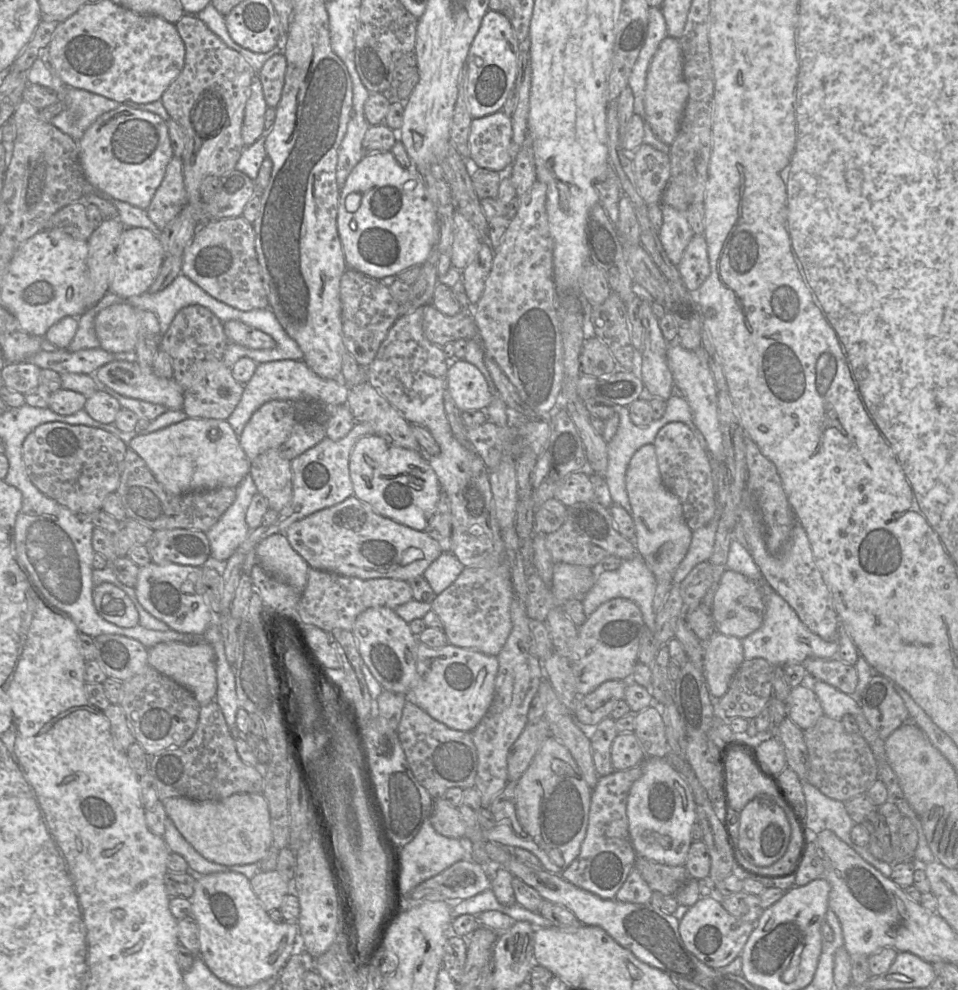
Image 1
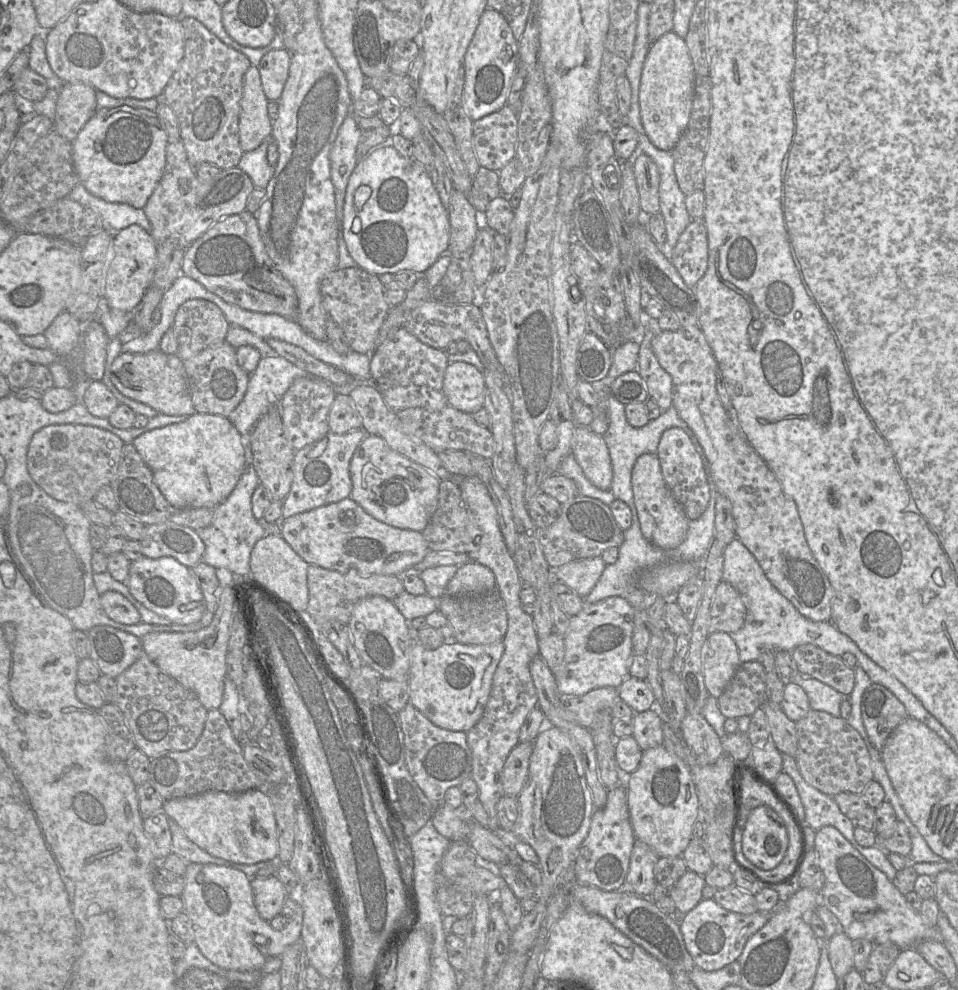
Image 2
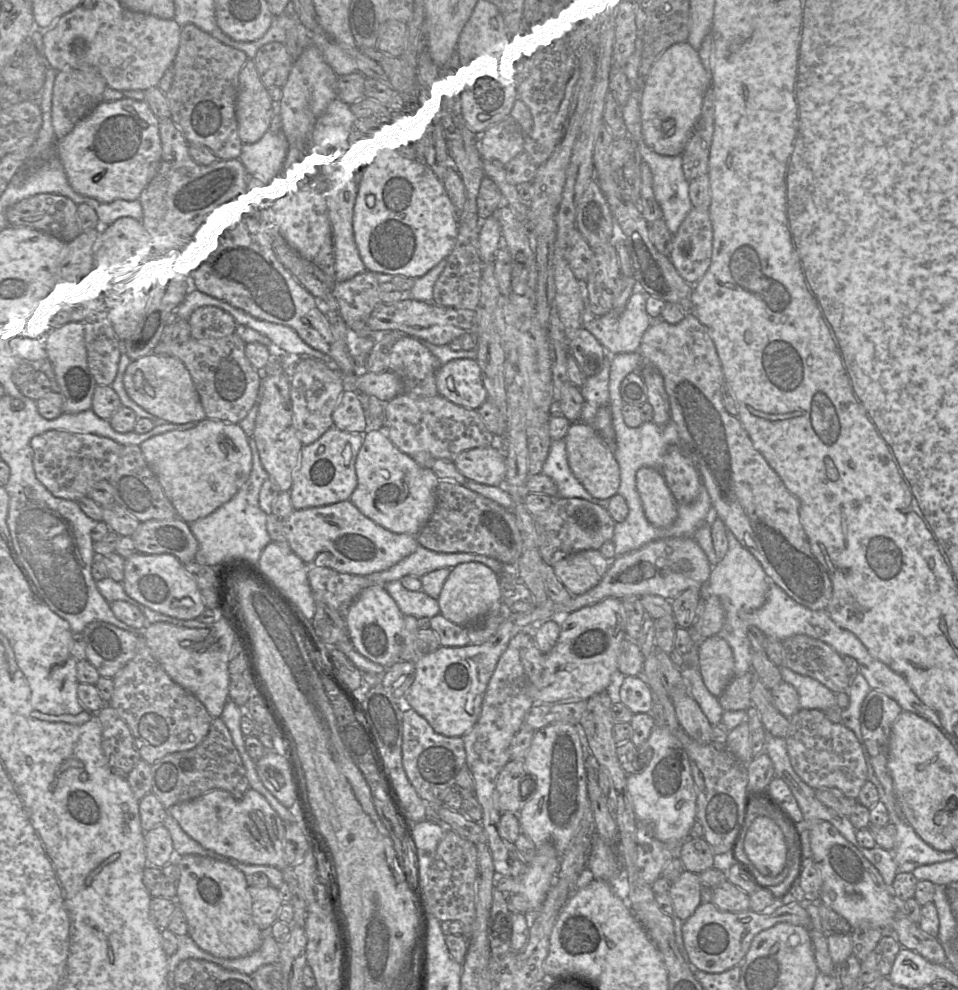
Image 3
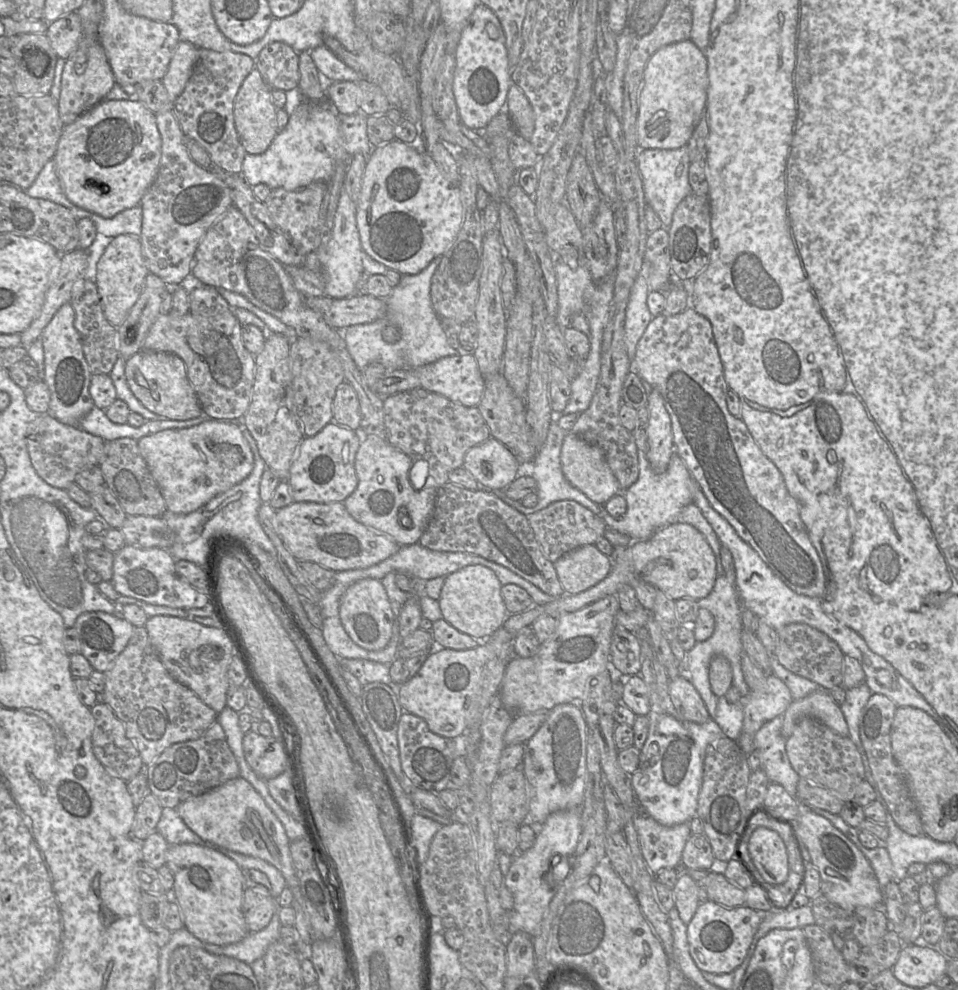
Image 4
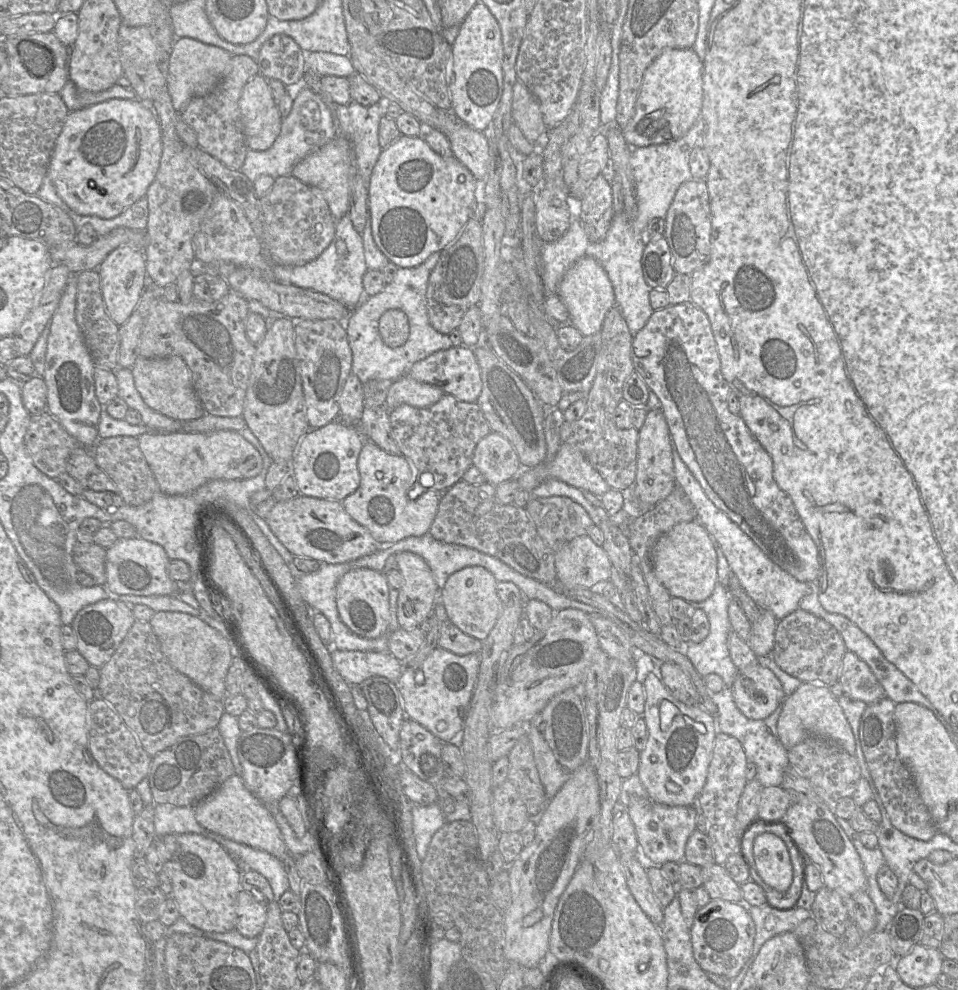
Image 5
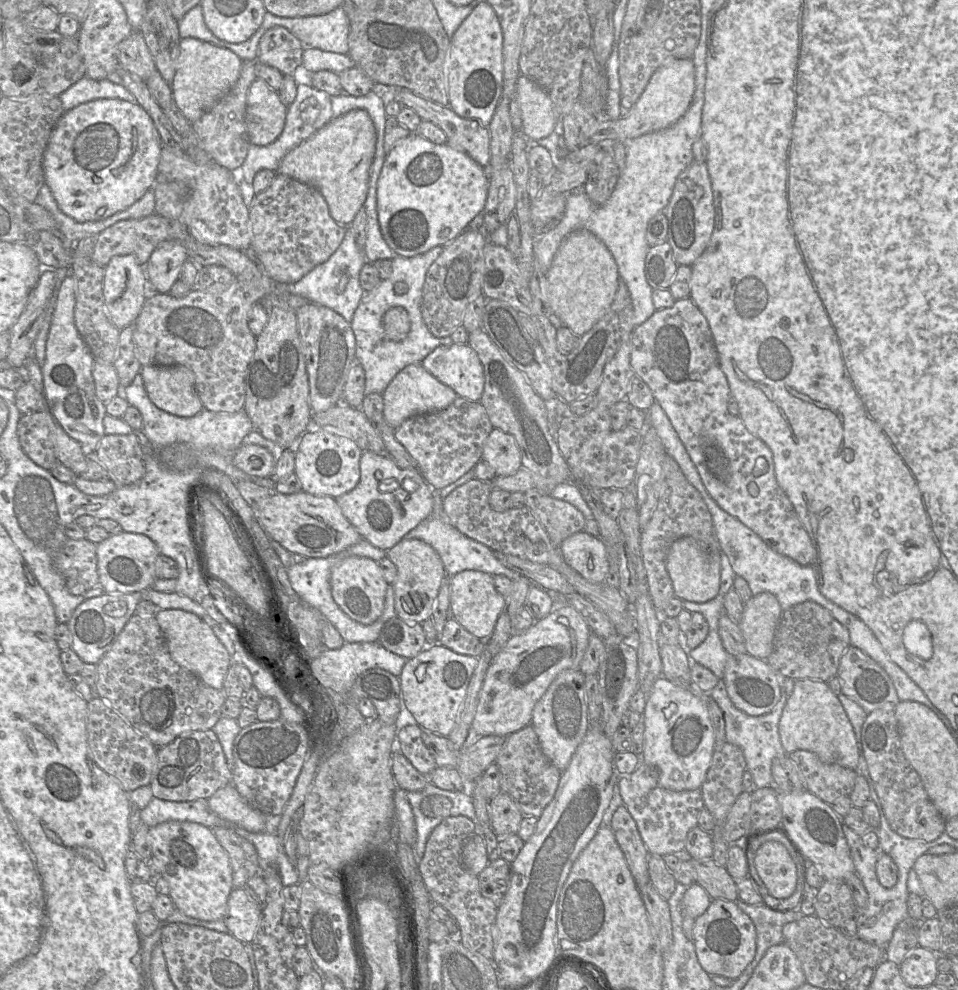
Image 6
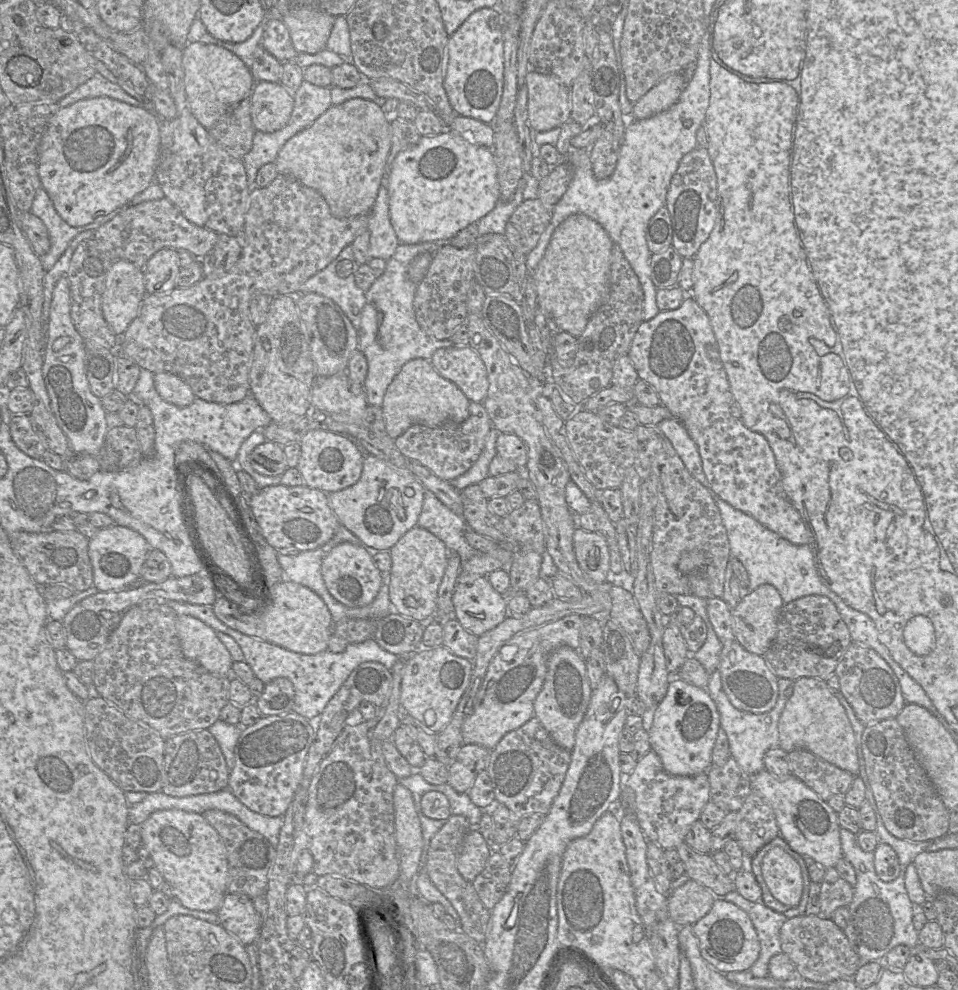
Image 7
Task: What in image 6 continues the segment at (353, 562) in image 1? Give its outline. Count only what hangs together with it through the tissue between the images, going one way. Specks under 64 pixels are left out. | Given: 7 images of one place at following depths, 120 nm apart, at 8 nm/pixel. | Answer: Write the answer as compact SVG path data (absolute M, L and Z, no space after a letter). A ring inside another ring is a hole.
M303 491L294 494L273 492L256 514L270 539L306 558L325 558L363 539L345 518L336 499L330 496L314 496Z

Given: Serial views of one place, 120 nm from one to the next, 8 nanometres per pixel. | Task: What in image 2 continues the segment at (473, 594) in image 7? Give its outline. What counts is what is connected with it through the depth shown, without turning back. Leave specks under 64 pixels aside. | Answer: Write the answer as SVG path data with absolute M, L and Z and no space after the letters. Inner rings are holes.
M468 562L458 567L446 587L449 596L481 594L496 589L493 572L479 563Z

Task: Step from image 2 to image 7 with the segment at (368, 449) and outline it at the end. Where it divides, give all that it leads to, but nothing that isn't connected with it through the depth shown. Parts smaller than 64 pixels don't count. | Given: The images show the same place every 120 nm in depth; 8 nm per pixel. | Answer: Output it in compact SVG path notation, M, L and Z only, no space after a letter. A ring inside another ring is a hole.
M365 455L359 480L345 489L326 493L339 523L357 536L370 553L389 551L408 530L415 527L422 510L425 488L408 468L395 468L373 455ZM397 489L405 518L399 519L390 504L390 490Z

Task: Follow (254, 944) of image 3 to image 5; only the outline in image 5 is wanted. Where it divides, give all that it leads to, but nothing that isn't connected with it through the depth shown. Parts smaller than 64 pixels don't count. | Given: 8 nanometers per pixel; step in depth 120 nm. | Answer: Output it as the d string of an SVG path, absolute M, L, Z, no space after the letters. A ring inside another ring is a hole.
M197 833L168 834L156 838L163 862L162 871L170 877L172 895L180 915L194 927L224 933L236 929L237 898L241 888L240 863L216 841Z

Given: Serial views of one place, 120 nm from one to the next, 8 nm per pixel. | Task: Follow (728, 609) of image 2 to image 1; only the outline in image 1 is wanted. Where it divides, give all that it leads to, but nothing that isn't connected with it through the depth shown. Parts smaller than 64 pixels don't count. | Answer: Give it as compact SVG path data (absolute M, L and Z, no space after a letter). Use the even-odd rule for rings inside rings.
M726 569L713 596L712 617L715 630L727 636L743 639L759 629L763 622L764 610L759 585L738 572Z

